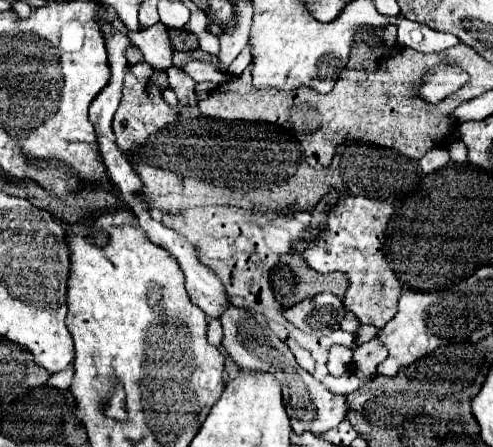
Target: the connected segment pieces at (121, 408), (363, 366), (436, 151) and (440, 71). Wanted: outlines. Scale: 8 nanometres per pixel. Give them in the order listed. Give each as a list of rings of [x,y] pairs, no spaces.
[[[117,387],[117,391],[111,395],[109,403],[105,405],[105,413],[113,419],[119,419],[119,421],[125,419],[125,393],[121,387]]]
[[[375,335],[369,343],[364,343],[353,351],[353,367],[361,382],[367,382],[376,376],[377,365],[388,356],[387,348]]]
[[[433,147],[427,151],[425,157],[421,157],[419,165],[425,173],[433,173],[435,169],[443,167],[447,161],[449,161],[449,151],[445,147]]]
[[[439,65],[433,71],[429,71],[429,77],[421,87],[421,95],[429,103],[439,103],[443,97],[455,93],[465,83],[467,83],[467,73],[463,73],[459,67]]]

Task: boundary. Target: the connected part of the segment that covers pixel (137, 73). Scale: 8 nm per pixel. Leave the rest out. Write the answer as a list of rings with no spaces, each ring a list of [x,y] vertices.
[[[143,61],[130,67],[130,72],[136,78],[144,78],[149,80],[153,75],[155,69],[150,66],[147,62]]]

